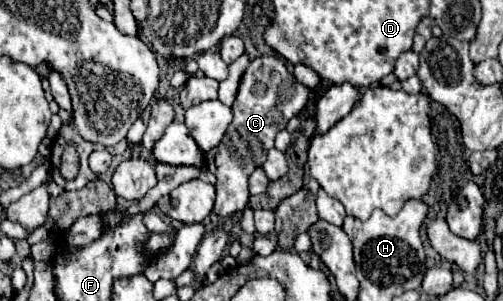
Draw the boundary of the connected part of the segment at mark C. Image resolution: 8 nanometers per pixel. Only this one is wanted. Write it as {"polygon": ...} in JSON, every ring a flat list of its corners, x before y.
{"polygon":[[257,57,249,63,245,75,241,77,239,93,233,103,233,123,229,125,225,139,215,149,205,155,207,169,215,175,215,213,221,217,229,217,237,211,243,211,249,203,247,179,249,175,261,167,267,159,267,151,273,147,275,135,287,127,287,121,295,117,307,103,309,89,301,85,293,73,287,71,285,63,279,57]]}

